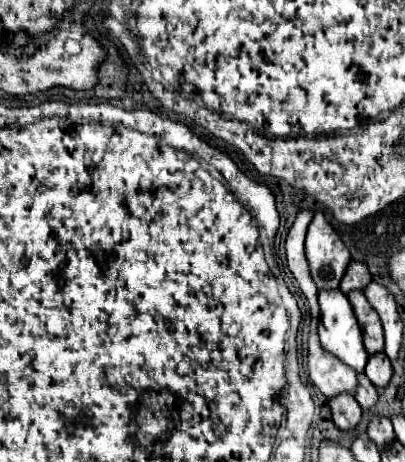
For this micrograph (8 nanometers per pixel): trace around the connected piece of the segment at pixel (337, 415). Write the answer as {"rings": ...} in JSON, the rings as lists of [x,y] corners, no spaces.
{"rings":[[[337,394],[333,398],[329,398],[329,406],[331,406],[331,414],[333,414],[333,422],[337,424],[339,430],[343,432],[351,432],[359,420],[361,420],[361,408],[357,404],[357,400],[351,394]]]}

